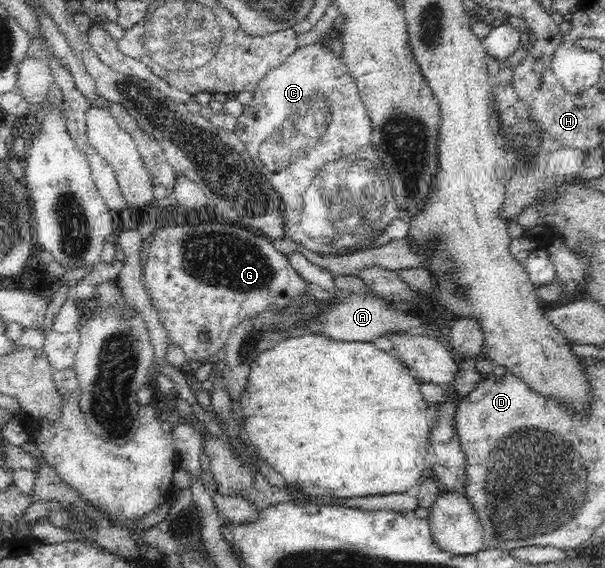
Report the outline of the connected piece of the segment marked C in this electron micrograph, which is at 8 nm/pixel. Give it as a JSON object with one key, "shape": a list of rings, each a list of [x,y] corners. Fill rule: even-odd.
{"shape":[[[322,39],[310,45],[299,47],[285,58],[285,62],[269,70],[265,78],[259,81],[257,88],[252,93],[253,98],[249,105],[243,106],[241,109],[239,124],[237,124],[237,129],[235,129],[234,134],[245,144],[247,153],[249,153],[249,156],[251,156],[251,159],[255,163],[257,171],[262,176],[265,176],[265,178],[269,180],[269,185],[273,187],[273,190],[279,193],[280,200],[282,200],[280,204],[282,204],[286,238],[291,239],[292,242],[297,243],[297,245],[301,245],[305,247],[305,249],[319,255],[343,255],[348,254],[352,250],[369,248],[375,238],[385,234],[385,228],[391,224],[392,220],[397,218],[399,204],[395,202],[395,196],[393,196],[393,186],[391,186],[391,182],[389,182],[391,176],[389,176],[387,170],[383,168],[381,158],[377,160],[375,148],[373,148],[373,144],[369,142],[372,123],[366,107],[360,99],[358,86],[355,84],[353,77],[350,75],[349,67],[343,59],[337,57]]]}

